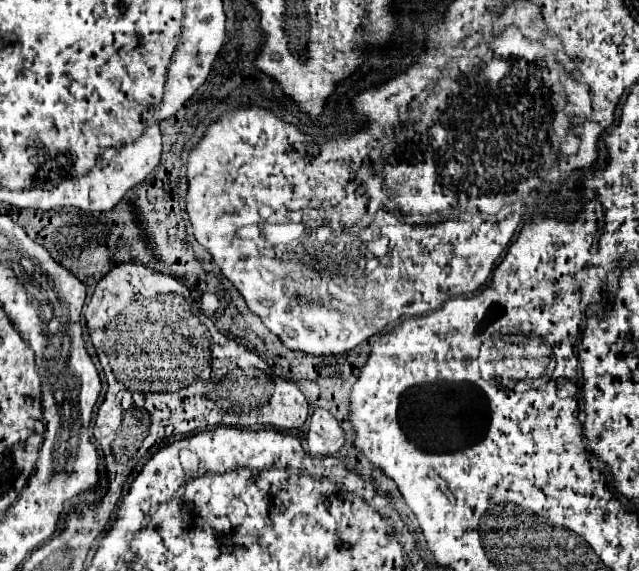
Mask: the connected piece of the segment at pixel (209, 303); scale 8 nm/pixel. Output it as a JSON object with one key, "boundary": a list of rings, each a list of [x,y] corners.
{"boundary":[[[204,294],[204,296],[200,298],[198,306],[200,306],[200,310],[202,310],[206,316],[212,316],[212,314],[216,312],[216,308],[218,308],[218,298],[216,298],[216,294]]]}

